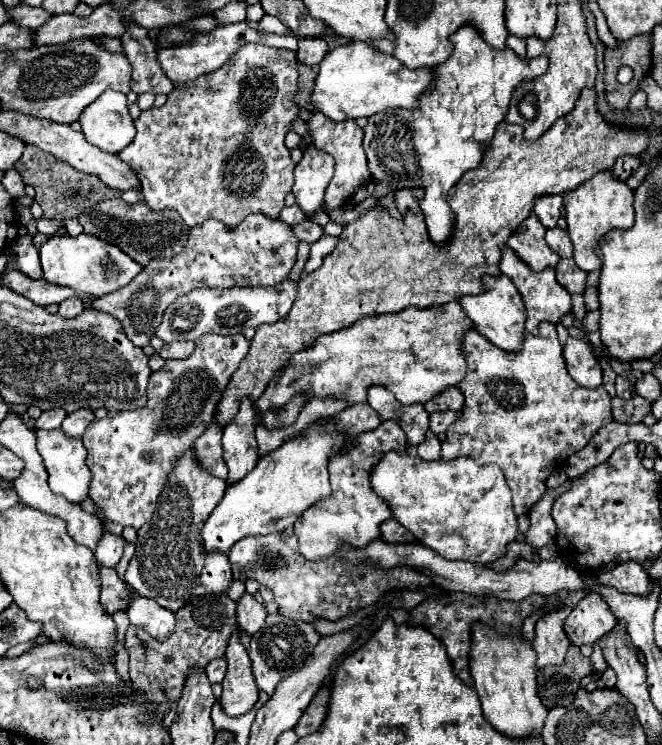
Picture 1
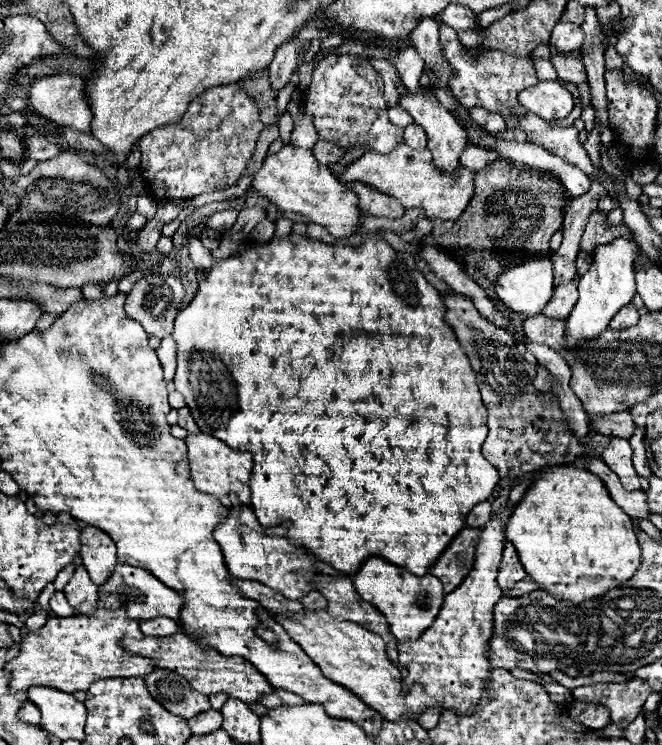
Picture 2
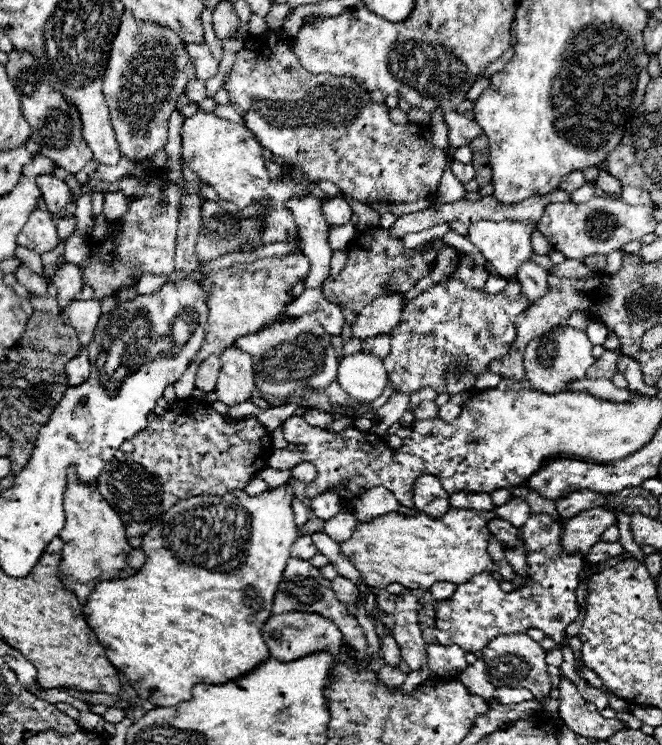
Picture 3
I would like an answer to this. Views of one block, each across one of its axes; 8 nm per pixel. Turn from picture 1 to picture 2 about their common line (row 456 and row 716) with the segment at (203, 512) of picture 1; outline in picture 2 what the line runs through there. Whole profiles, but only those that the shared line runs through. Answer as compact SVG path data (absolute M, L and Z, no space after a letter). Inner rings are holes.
M156 668L146 678L146 686L156 702L160 702L168 712L190 720L202 712L210 710L208 696L196 692L184 676L176 672L168 672L164 668Z

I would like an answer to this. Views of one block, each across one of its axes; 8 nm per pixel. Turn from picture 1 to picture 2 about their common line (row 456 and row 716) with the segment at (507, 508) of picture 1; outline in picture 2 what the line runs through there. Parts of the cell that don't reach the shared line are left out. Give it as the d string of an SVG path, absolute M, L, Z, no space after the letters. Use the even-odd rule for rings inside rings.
M506 508L502 514L492 516L490 522L480 528L480 542L476 548L476 562L468 578L450 594L446 594L444 604L440 608L438 618L434 624L414 642L400 642L398 644L398 654L400 654L400 664L408 670L408 694L402 696L402 684L406 678L402 678L400 670L394 666L394 662L386 656L386 646L384 640L366 628L360 628L358 624L348 624L344 620L332 620L332 616L326 614L326 610L316 610L316 612L306 612L304 616L274 616L276 622L280 622L286 632L292 636L294 642L302 646L302 650L320 666L326 678L330 678L336 684L342 684L344 688L352 690L356 696L360 696L372 710L380 712L384 720L398 722L402 718L406 720L418 720L418 716L432 708L440 706L442 712L452 710L458 712L458 716L472 716L478 712L478 706L486 700L490 700L490 688L488 688L488 674L490 674L490 660L488 660L488 648L492 640L492 626L494 626L494 606L502 598L502 590L496 584L496 572L504 548L504 526L508 516L512 514L512 508Z

